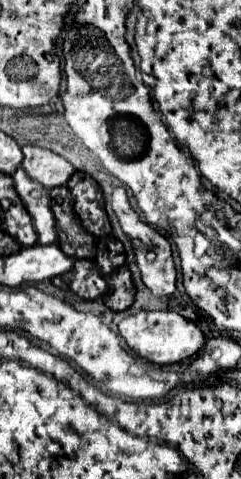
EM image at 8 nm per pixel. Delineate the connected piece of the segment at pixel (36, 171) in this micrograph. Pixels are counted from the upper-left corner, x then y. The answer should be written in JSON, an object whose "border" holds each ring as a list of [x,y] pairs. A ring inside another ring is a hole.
{"border":[[[23,146],[21,148],[25,158],[21,162],[21,168],[27,172],[29,178],[45,186],[47,190],[65,186],[75,168],[59,154],[39,148],[39,146]]]}

